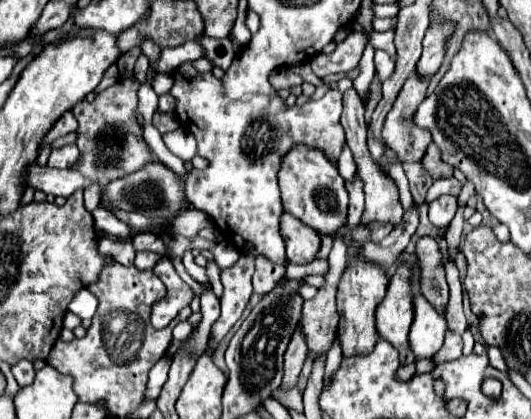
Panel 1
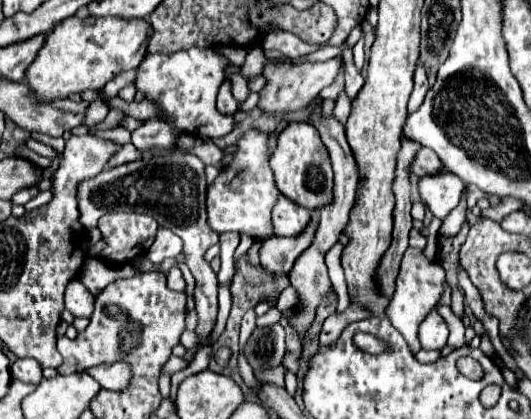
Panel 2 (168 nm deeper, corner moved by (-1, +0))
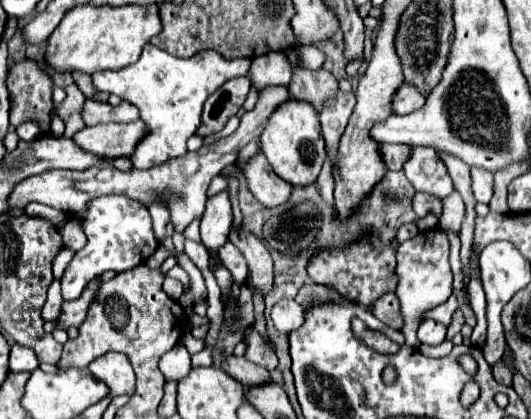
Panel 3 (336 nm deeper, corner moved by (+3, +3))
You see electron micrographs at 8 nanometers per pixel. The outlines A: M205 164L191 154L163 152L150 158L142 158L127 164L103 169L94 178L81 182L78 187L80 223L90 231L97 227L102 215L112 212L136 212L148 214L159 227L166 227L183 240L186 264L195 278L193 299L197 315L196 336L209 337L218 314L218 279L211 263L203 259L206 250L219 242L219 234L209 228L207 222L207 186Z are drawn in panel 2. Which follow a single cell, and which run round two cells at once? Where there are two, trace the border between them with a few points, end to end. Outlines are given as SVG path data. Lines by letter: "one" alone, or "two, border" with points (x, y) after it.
A: one

